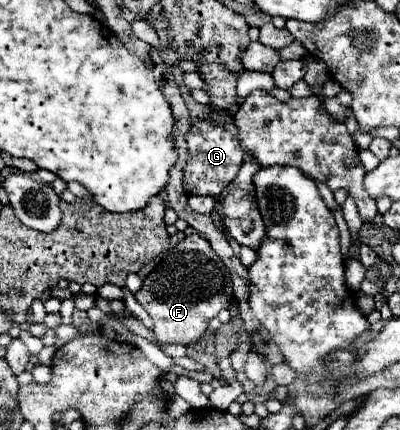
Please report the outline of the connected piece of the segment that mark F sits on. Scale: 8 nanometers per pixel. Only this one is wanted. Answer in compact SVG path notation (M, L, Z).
M190 234L178 242L144 278L142 288L134 294L150 314L154 328L152 332L164 344L192 344L206 332L208 320L214 318L222 308L228 308L232 294L230 272L224 262L216 256L210 242L200 234Z

